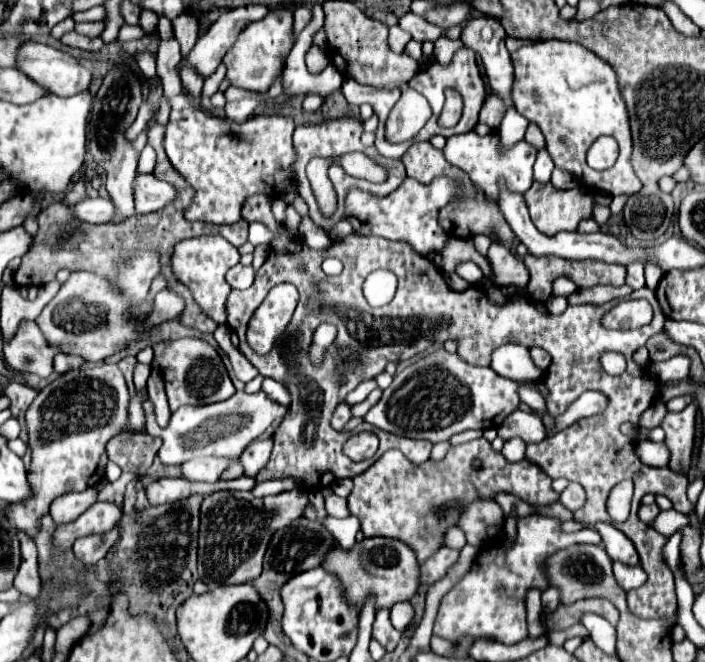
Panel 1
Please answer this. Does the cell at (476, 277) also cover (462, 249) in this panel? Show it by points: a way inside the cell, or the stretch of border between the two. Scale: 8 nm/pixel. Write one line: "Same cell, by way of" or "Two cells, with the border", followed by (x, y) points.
Two cells, with the border (455, 272), (457, 264), (472, 262), (482, 270), (484, 281)

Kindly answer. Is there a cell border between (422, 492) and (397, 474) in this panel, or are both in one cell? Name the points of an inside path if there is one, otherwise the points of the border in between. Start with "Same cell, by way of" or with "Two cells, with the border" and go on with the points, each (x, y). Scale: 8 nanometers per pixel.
Same cell, by way of (408, 484)

